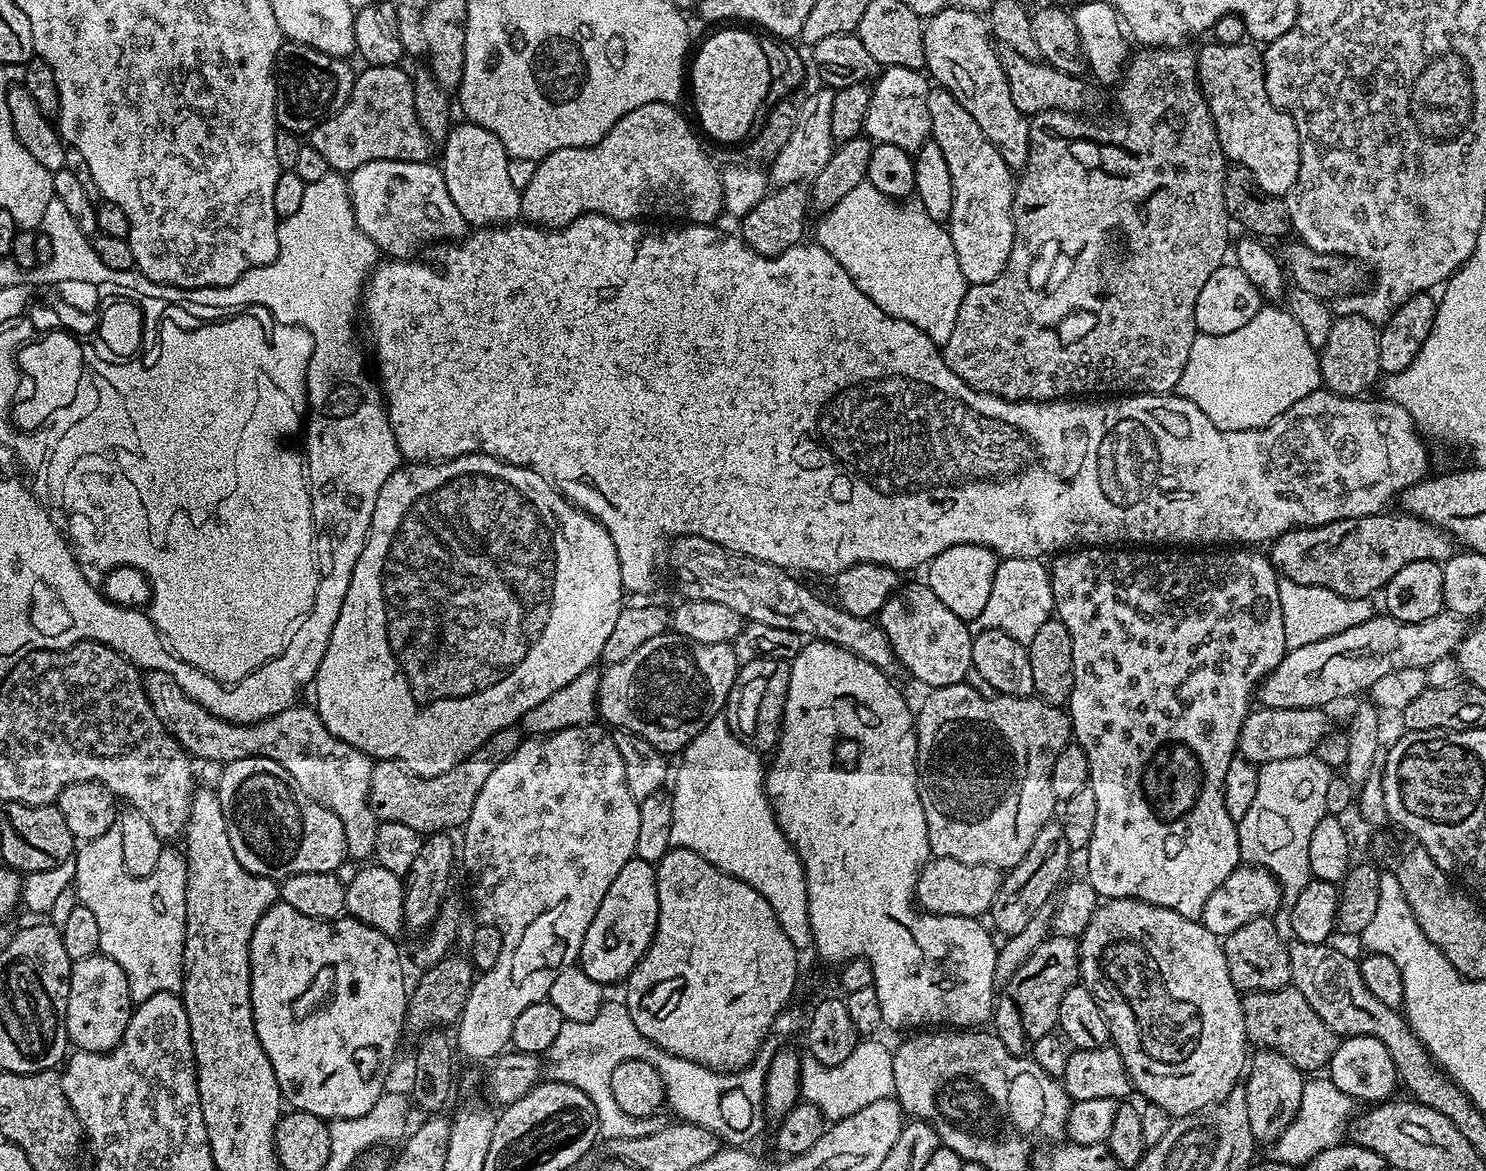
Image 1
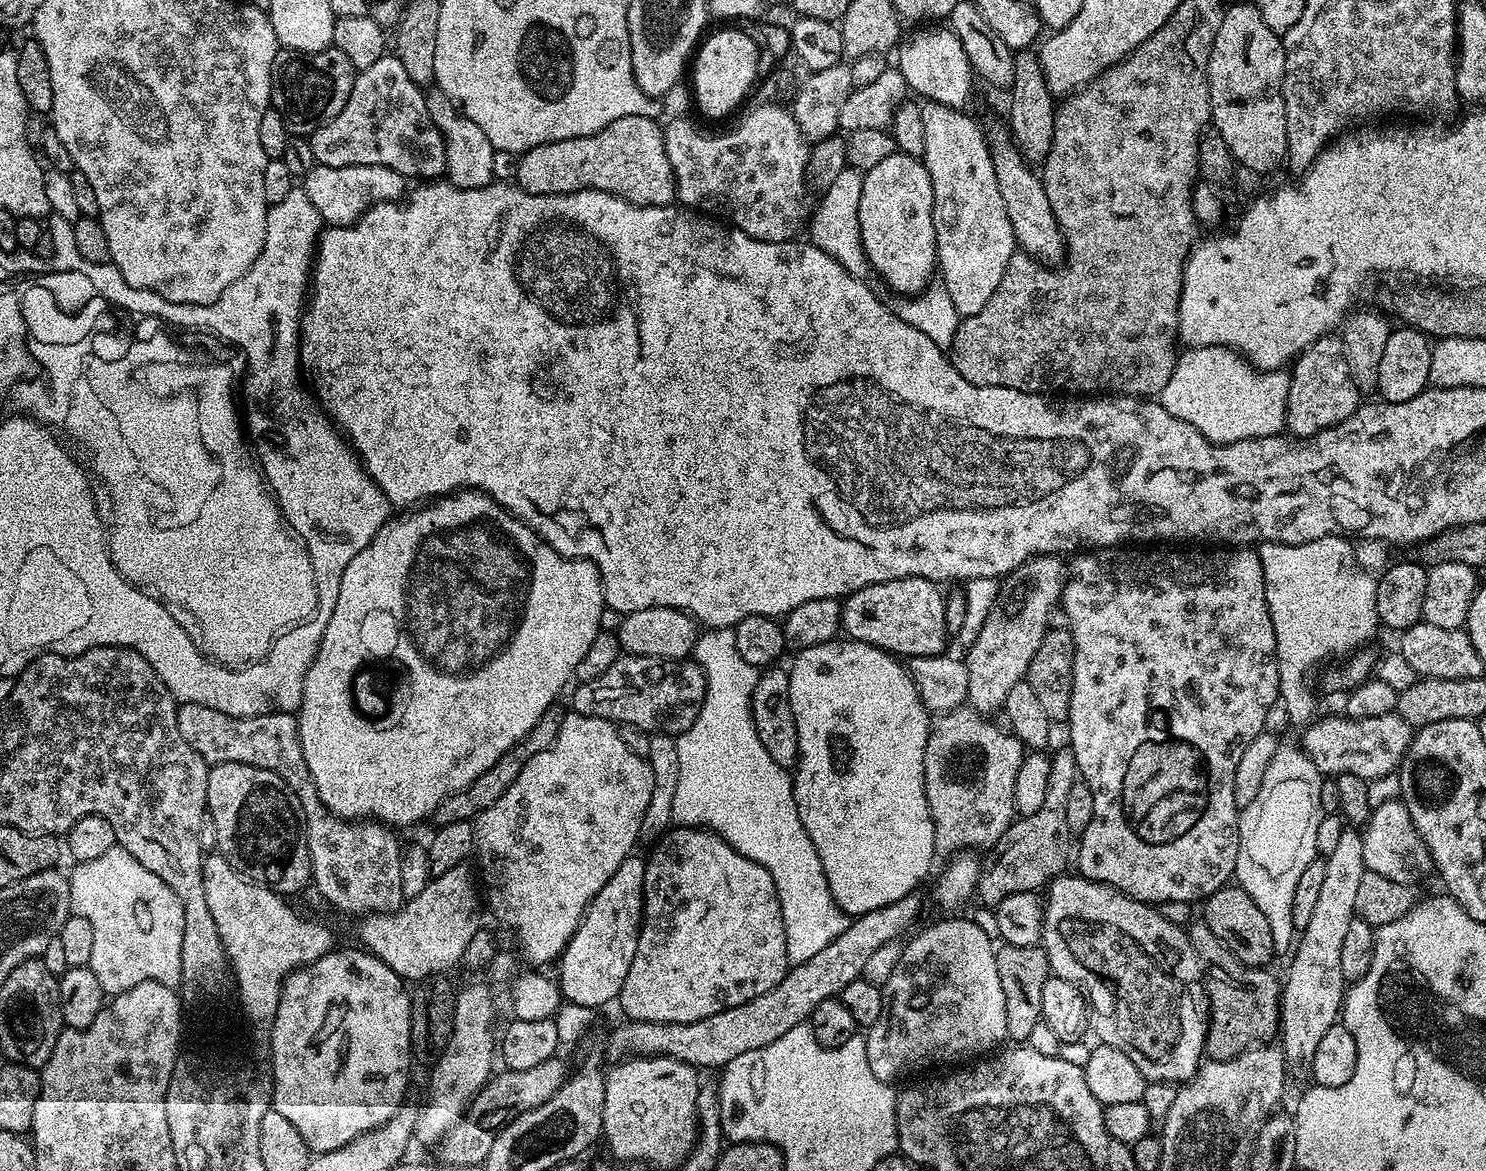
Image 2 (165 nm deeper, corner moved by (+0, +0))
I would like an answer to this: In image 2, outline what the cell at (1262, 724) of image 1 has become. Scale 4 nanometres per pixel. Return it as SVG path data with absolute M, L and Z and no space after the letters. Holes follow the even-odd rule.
M1395 712L1361 720L1349 720L1343 714L1322 716L1313 719L1303 729L1302 751L1316 763L1316 769L1328 778L1352 774L1375 782L1391 772L1393 775L1403 762L1414 735L1414 730Z

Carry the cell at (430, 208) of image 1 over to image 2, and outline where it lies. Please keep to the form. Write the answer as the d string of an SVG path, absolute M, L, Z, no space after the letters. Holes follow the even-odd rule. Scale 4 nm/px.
M317 164L310 170L308 176L303 177L302 187L306 198L314 202L314 210L318 210L321 221L325 225L341 228L354 221L375 204L386 204L403 197L406 192L406 178L386 166L322 166Z

